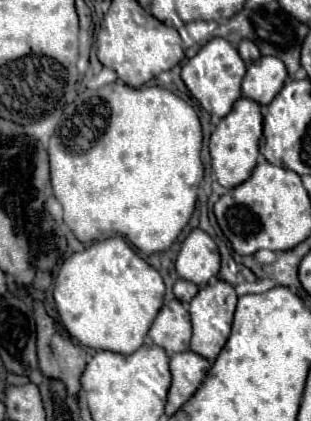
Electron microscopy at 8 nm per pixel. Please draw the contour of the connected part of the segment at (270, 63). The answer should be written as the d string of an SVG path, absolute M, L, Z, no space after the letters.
M261 56L247 68L243 94L259 104L269 104L287 80L287 68L277 56Z

